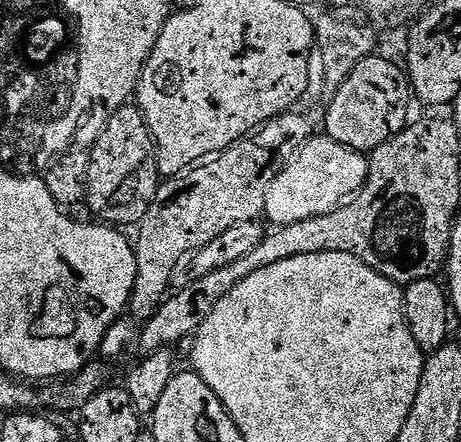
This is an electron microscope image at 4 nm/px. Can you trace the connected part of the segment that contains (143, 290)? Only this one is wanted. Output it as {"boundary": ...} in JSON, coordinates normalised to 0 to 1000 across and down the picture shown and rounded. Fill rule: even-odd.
{"boundary":[[[629,247],[599,260],[594,269],[581,269],[531,312],[503,324],[490,342],[477,342],[382,400],[360,403],[343,421],[341,443],[295,516],[297,615],[280,674],[278,710],[289,710],[299,726],[312,726],[338,708],[349,683],[369,665],[375,611],[380,600],[388,600],[388,581],[449,554],[449,545],[466,545],[466,536],[475,536],[484,518],[501,518],[501,509],[518,509],[518,500],[564,498],[575,482],[575,448],[588,410],[597,410],[597,400],[618,376],[618,362],[679,303],[679,278],[653,247]]]}

